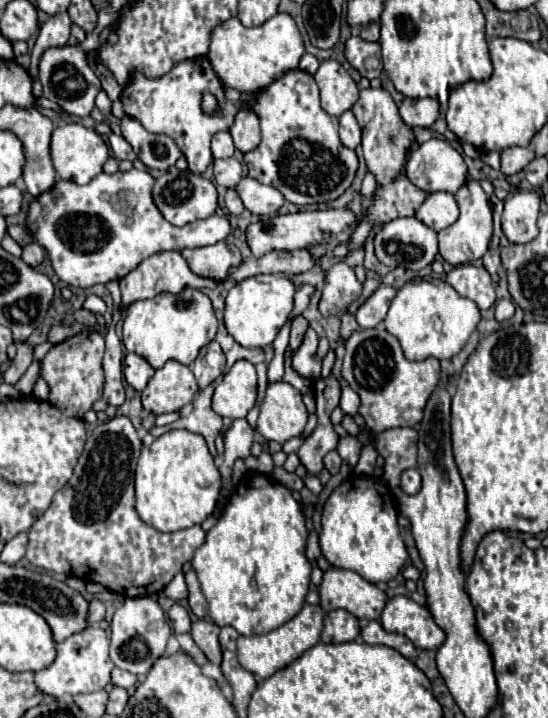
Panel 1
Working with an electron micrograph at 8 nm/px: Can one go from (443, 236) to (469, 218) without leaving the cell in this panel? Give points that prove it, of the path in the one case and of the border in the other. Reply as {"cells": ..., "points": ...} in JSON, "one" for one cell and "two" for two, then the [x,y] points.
{"cells":"one","points":[[455,233]]}

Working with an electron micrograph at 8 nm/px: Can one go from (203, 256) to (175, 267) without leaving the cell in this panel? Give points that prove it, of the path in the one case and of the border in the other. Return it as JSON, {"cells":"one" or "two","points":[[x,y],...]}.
{"cells":"two","points":[[181,252],[188,267],[196,275],[223,281]]}

